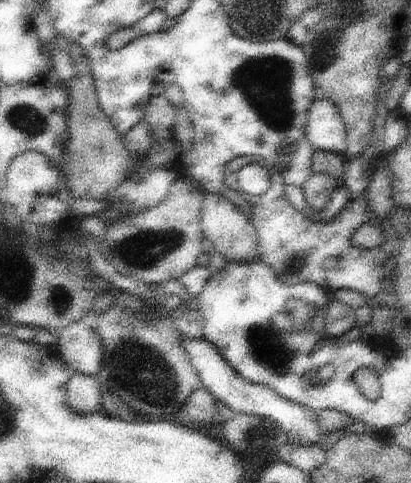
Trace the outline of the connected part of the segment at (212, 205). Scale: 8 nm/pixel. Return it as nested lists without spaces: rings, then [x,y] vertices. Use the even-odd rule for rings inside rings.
[[[211,194],[203,200],[203,210],[201,210],[201,226],[203,226],[203,236],[211,240],[214,250],[223,254],[228,262],[237,264],[253,264],[257,262],[257,230],[251,224],[250,218],[243,214],[231,200],[227,200],[220,194]]]

